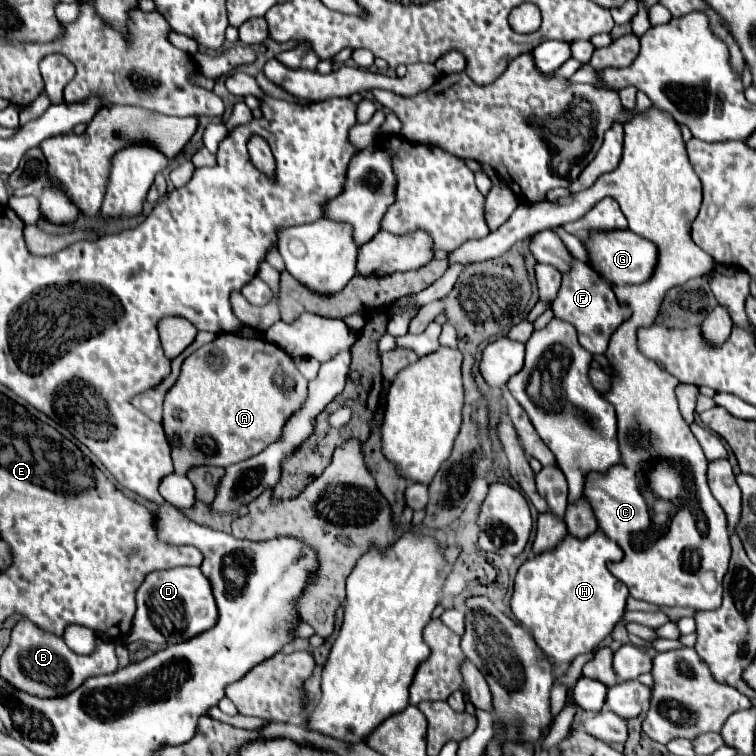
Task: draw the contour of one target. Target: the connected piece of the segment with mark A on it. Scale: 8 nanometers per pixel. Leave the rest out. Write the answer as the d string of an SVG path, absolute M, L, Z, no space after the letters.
M234 334L218 336L214 342L190 354L174 388L164 400L164 432L172 446L172 460L178 474L190 466L230 466L260 454L268 444L276 442L286 420L302 406L308 380L296 370L292 358L278 346L262 338L242 338Z

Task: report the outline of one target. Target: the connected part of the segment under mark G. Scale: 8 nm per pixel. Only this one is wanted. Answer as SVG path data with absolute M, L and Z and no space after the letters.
M616 230L616 232L590 232L590 236L584 240L584 248L588 250L590 268L604 278L604 282L618 286L618 284L640 284L646 282L656 266L656 248L636 236L630 230Z

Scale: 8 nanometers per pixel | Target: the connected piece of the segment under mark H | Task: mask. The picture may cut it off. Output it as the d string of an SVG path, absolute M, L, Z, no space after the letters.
M596 530L586 540L566 536L554 552L534 556L520 566L510 600L512 614L530 628L536 646L554 666L572 664L576 656L594 652L622 620L628 588L606 568L608 560L620 558L616 542Z

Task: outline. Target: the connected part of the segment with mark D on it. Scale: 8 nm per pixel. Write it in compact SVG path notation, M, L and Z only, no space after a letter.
M176 566L150 572L136 592L136 604L138 610L126 642L144 640L156 644L176 644L212 628L218 620L210 582L200 568L194 566Z

